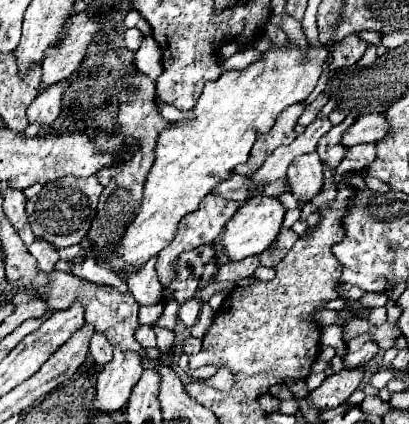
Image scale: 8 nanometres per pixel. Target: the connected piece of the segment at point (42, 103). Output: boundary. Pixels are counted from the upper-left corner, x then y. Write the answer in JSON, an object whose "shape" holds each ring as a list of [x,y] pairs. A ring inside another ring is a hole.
{"shape":[[[52,85],[46,91],[38,93],[38,97],[32,101],[32,105],[28,107],[26,115],[28,115],[28,123],[40,123],[40,125],[50,125],[62,107],[62,85]]]}

